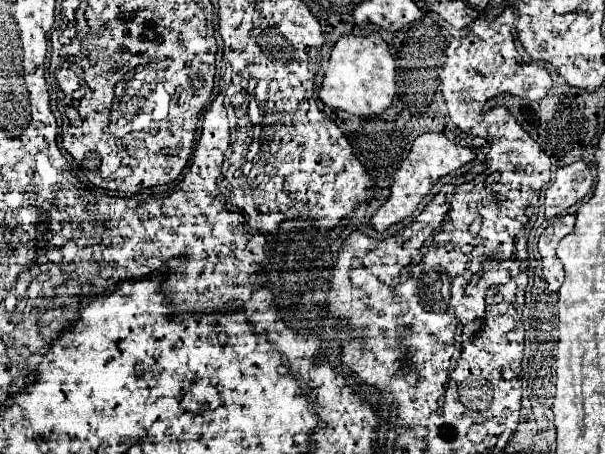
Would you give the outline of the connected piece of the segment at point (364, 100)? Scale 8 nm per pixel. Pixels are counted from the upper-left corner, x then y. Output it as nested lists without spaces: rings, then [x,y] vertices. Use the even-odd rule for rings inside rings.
[[[372,32],[368,36],[340,36],[330,52],[318,98],[330,108],[340,108],[354,116],[380,116],[392,104],[394,94],[394,58],[382,36],[378,32]]]

